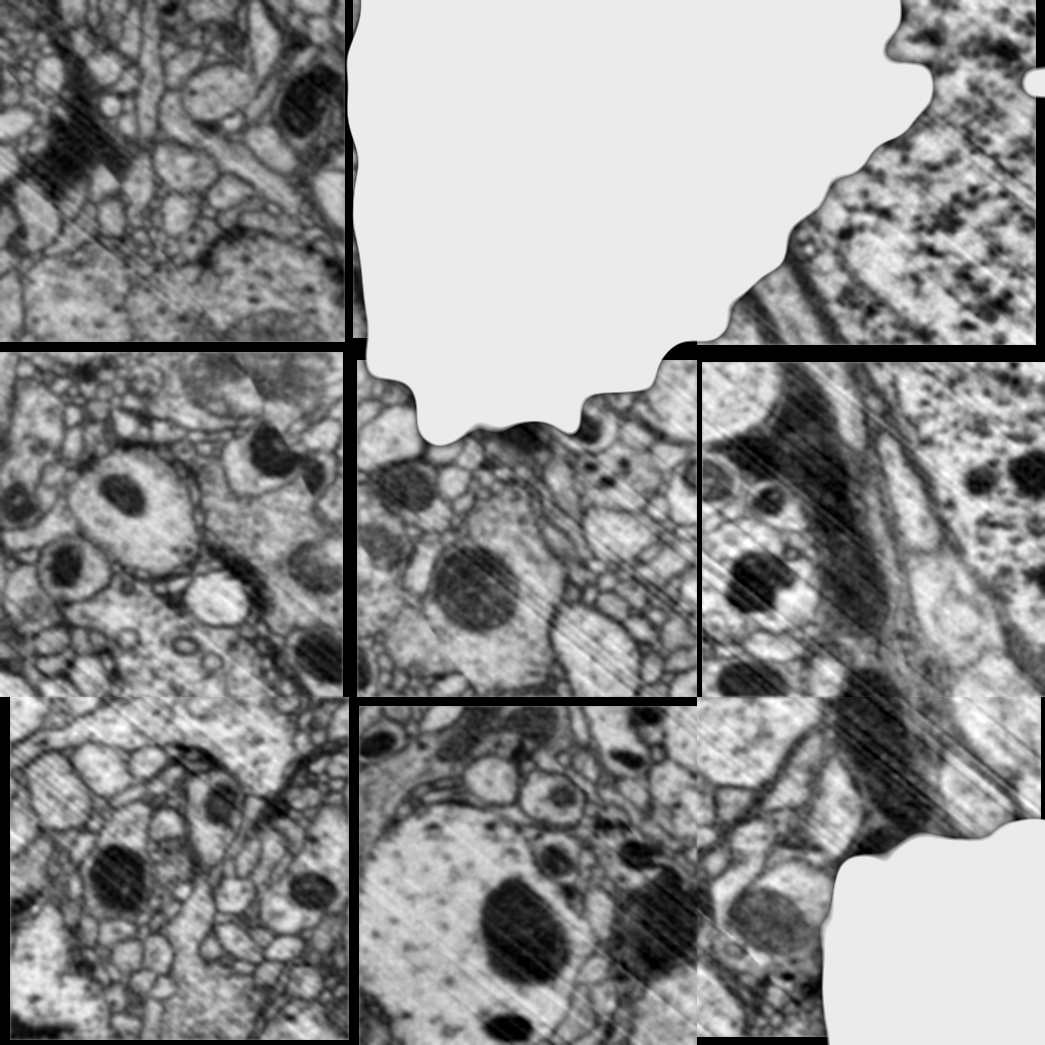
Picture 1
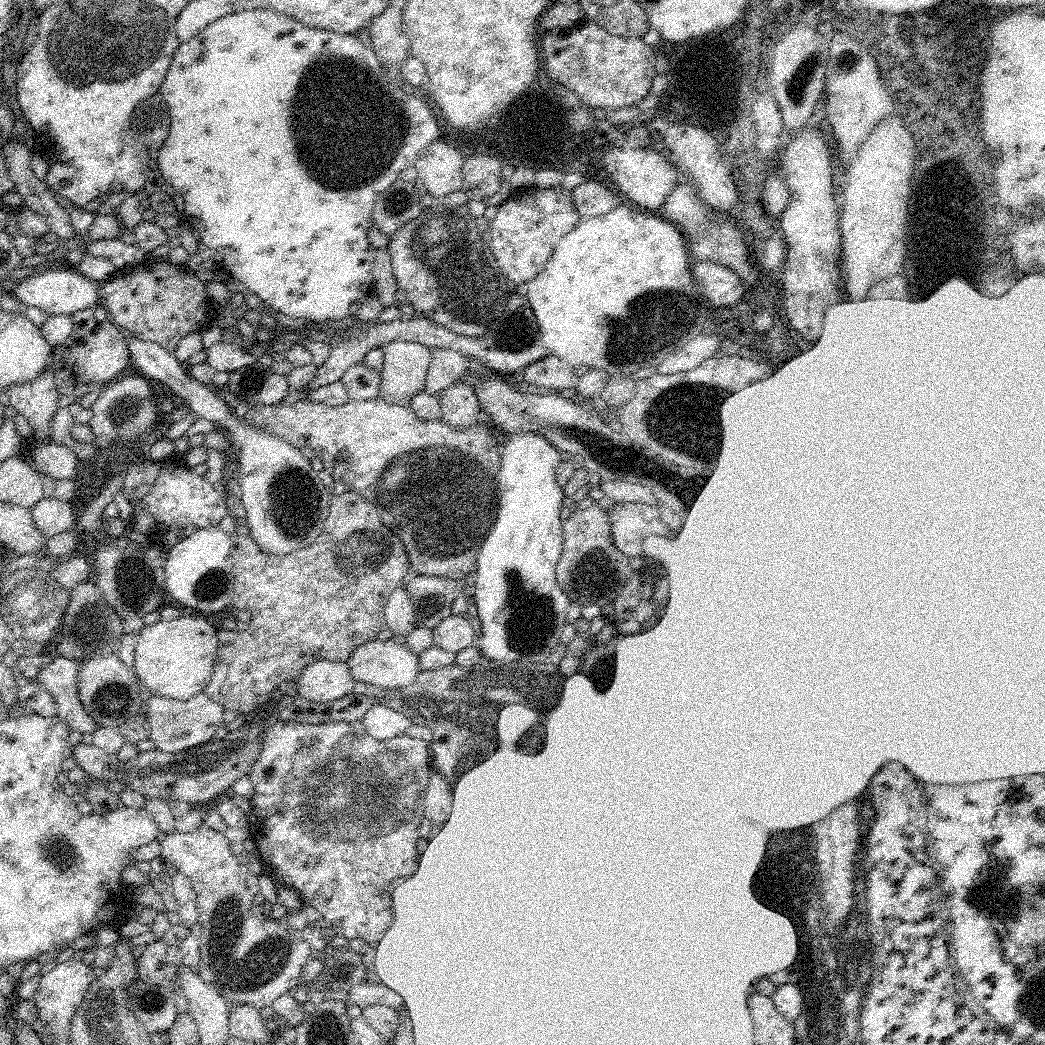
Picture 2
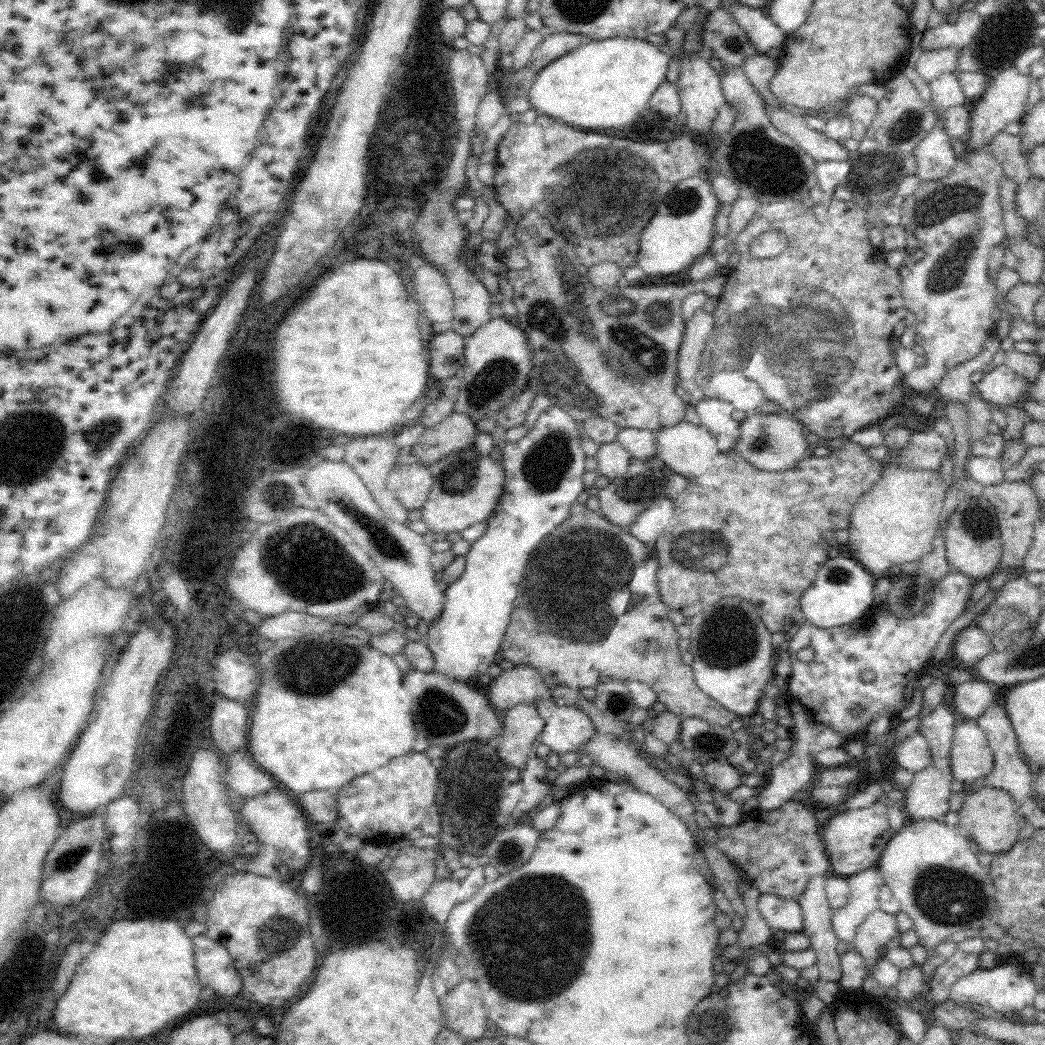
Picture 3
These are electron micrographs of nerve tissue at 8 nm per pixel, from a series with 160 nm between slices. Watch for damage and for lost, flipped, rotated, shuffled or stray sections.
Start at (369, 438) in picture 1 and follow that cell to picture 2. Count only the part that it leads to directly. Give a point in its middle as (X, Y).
(388, 664)

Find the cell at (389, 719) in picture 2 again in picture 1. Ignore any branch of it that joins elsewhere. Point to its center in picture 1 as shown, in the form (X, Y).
(324, 436)

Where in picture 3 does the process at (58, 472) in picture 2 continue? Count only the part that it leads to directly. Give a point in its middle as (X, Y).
(914, 754)

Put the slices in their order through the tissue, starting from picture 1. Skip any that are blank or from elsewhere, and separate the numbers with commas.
1, 3, 2

